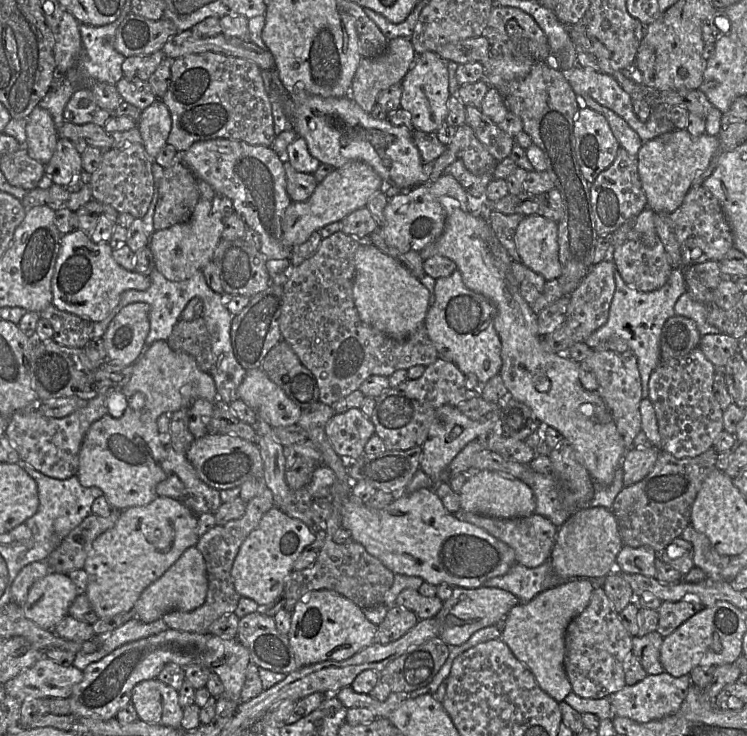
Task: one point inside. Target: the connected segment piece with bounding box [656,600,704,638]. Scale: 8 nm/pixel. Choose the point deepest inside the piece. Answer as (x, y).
(671, 614)

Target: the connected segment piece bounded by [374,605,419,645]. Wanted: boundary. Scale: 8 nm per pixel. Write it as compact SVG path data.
M393 606L377 626L374 643L386 645L397 641L419 621L417 615L404 607Z

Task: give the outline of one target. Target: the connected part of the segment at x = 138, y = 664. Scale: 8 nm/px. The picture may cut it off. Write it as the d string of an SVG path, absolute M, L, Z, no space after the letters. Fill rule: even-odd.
M169 628L156 635L126 643L113 650L99 661L89 664L83 670L82 681L74 686L72 694L69 697L71 708L71 714L69 715L91 717L100 720L115 718L116 714L130 703L132 689L135 685L144 680L155 679L164 666L169 663L175 663L181 667L197 664L208 668L211 672L219 676L225 688L223 696L235 702L242 703L241 690L245 683L246 670L250 662L248 649L236 638L224 639L209 632L201 634Z

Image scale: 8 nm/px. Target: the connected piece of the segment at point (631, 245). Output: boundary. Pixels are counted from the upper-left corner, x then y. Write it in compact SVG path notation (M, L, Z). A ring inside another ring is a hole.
M632 229L625 241L612 250L610 256L623 280L643 292L661 288L672 272L668 254L656 233L639 233Z

